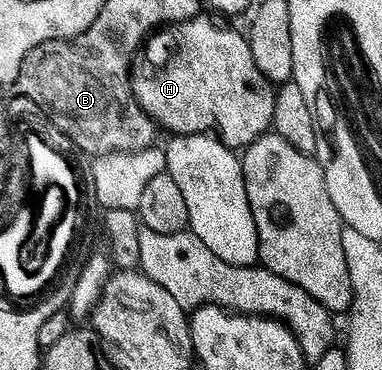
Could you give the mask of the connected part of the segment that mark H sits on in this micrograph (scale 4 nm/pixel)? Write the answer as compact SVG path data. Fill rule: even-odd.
M197 16L195 18L187 18L184 22L173 22L165 24L152 31L142 43L142 49L139 51L138 57L133 61L130 67L130 77L132 79L132 94L136 98L136 103L143 108L156 123L161 131L169 130L169 135L179 134L210 134L215 135L220 141L231 148L243 148L248 146L255 138L259 138L262 134L269 133L272 125L272 117L274 116L274 100L276 99L276 90L273 83L269 82L266 76L262 76L262 72L258 72L258 64L254 64L254 56L250 56L250 44L247 37L243 33L240 34L236 30L231 30L228 26L219 26L215 22L217 19L204 18L205 16Z

